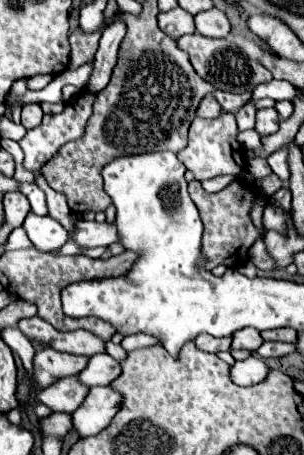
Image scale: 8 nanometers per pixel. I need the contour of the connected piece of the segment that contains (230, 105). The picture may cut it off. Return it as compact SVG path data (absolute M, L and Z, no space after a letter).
M217 90L217 92L213 92L213 96L225 112L237 112L249 100L251 94L249 92L247 94L231 94L231 92L219 92Z

